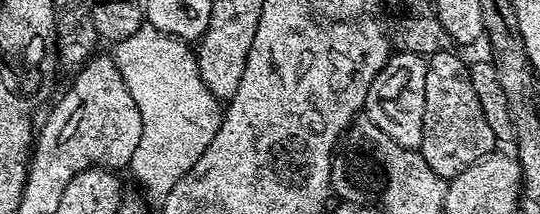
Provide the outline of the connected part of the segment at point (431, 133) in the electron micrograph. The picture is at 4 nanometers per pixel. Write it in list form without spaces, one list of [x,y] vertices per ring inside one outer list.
[[[454,49],[442,50],[426,59],[425,116],[423,117],[423,144],[421,153],[429,168],[439,178],[453,179],[459,173],[494,151],[497,140],[481,104],[477,104],[477,92],[473,92],[471,67],[455,55]]]

